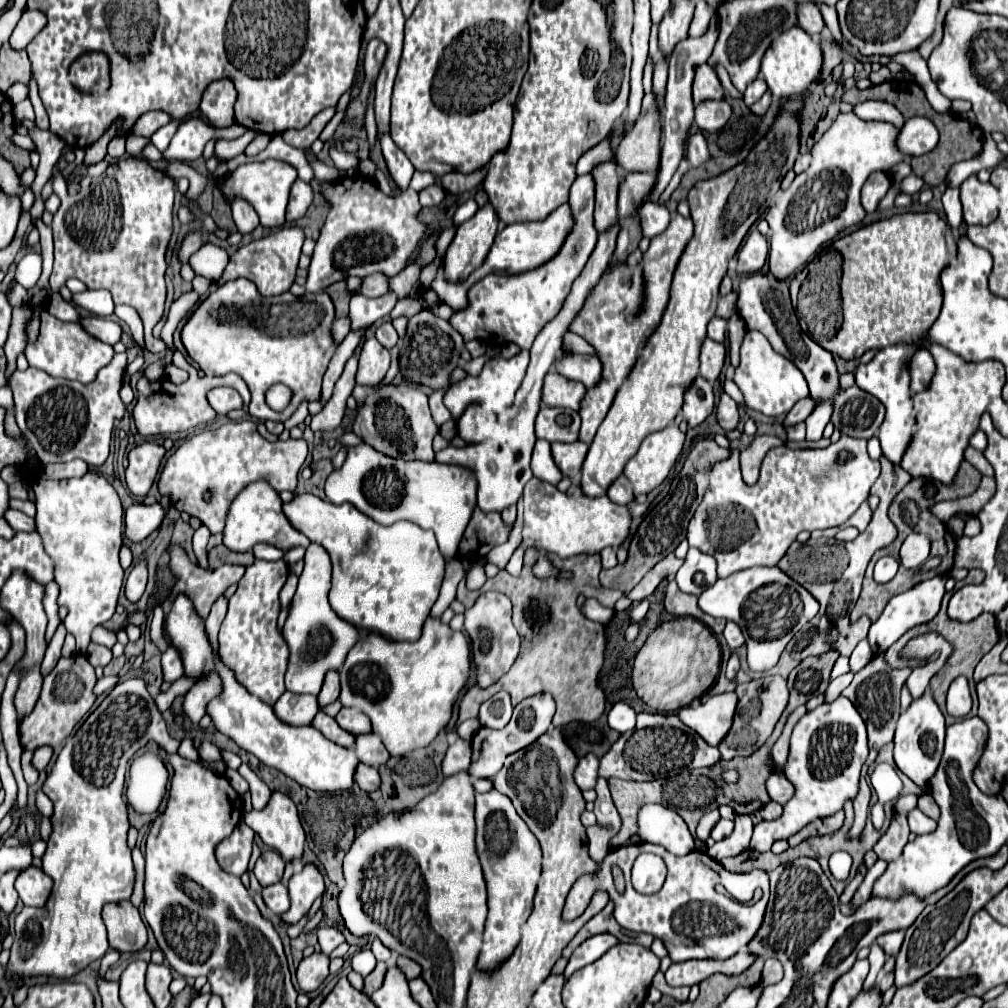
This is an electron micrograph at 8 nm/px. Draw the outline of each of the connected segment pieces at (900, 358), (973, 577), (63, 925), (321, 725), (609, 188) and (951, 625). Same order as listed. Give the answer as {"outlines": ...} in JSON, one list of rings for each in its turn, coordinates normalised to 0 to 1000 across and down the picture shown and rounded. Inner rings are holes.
{"outlines":[[[[909,338],[907,340],[889,340],[885,344],[871,348],[863,360],[851,362],[851,366],[849,366],[849,382],[853,386],[865,390],[879,404],[879,416],[873,422],[871,436],[875,439],[877,453],[887,461],[895,459],[895,449],[899,449],[899,441],[903,441],[903,434],[907,434],[907,426],[909,426],[907,400],[905,400],[905,390],[903,390],[903,370],[901,370],[903,354],[909,348],[911,348]]],[[[964,564],[961,566],[961,569],[957,574],[948,577],[947,582],[944,585],[943,589],[946,589],[949,585],[951,585],[957,580],[972,579],[976,575],[976,573],[977,568],[974,565]]],[[[129,672],[119,676],[109,689],[99,697],[95,705],[87,709],[81,721],[65,733],[62,739],[52,765],[42,781],[42,785],[54,797],[52,818],[54,824],[48,834],[48,842],[42,850],[42,862],[52,870],[54,878],[50,890],[44,900],[24,900],[24,906],[14,914],[14,938],[8,953],[8,967],[4,971],[4,979],[16,977],[30,969],[54,969],[54,971],[69,971],[81,961],[85,961],[91,953],[101,951],[107,943],[105,920],[99,910],[103,896],[129,892],[135,874],[135,862],[131,856],[129,840],[125,836],[129,814],[127,814],[127,799],[123,791],[123,771],[127,753],[143,741],[147,735],[155,735],[163,731],[163,737],[173,737],[167,729],[161,707],[155,703],[153,693],[145,686],[145,680],[137,672]],[[123,749],[123,763],[117,763],[119,753]]],[[[317,705],[317,707],[312,711],[310,719],[312,719],[321,731],[325,731],[327,735],[331,735],[331,737],[335,737],[335,739],[339,739],[339,741],[351,741],[353,729],[343,727],[343,725],[331,715],[331,711],[323,709],[321,705]]],[[[607,160],[593,164],[587,170],[591,178],[591,209],[589,209],[589,225],[593,231],[597,227],[605,227],[609,219],[613,219],[613,168]]],[[[941,587],[937,589],[935,594],[934,603],[929,612],[918,619],[909,621],[903,626],[899,627],[893,634],[887,638],[887,642],[883,642],[881,646],[877,646],[877,654],[883,662],[887,664],[894,664],[896,662],[902,661],[905,664],[911,660],[911,656],[901,656],[892,652],[893,644],[901,638],[903,634],[911,630],[916,630],[917,628],[929,626],[933,630],[937,630],[937,634],[946,642],[944,650],[940,652],[938,660],[923,674],[922,682],[925,686],[925,691],[938,691],[938,686],[942,682],[942,678],[950,672],[950,670],[964,670],[966,668],[966,662],[970,660],[970,656],[990,638],[990,626],[988,626],[988,612],[984,608],[974,608],[972,612],[968,612],[966,616],[962,618],[950,618],[950,616],[942,616],[939,610],[939,602],[941,598]]]]}

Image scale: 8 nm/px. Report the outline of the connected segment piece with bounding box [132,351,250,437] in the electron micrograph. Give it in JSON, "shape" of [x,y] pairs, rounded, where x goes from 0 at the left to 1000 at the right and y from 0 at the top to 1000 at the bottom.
{"shape":[[[177,348],[173,350],[173,362],[187,368],[188,374],[185,380],[173,382],[167,374],[159,374],[155,378],[149,378],[149,376],[145,376],[145,372],[141,372],[139,378],[137,378],[137,382],[135,382],[137,394],[135,394],[135,402],[133,402],[131,414],[133,414],[135,426],[137,426],[137,430],[141,434],[163,432],[163,430],[179,430],[179,428],[187,428],[187,426],[190,426],[194,422],[211,417],[215,413],[215,410],[207,402],[204,390],[208,386],[212,386],[212,384],[218,384],[218,382],[234,386],[240,392],[242,400],[244,402],[248,400],[248,386],[240,378],[240,374],[236,374],[232,370],[226,370],[226,372],[220,372],[220,374],[196,374],[196,367],[188,362],[185,354],[181,350],[177,350]]]}

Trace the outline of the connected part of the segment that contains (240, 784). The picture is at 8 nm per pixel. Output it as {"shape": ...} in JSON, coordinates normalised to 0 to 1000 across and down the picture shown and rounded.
{"shape":[[[224,761],[224,767],[222,767],[222,769],[224,769],[224,773],[228,775],[228,779],[230,779],[238,789],[246,785],[246,777],[244,777],[244,773],[242,773],[236,765],[232,765],[232,763],[226,763],[226,761]]]}

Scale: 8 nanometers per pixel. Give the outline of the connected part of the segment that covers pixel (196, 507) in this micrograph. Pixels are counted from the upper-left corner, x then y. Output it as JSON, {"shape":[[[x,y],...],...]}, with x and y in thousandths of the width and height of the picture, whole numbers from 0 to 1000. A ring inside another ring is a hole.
{"shape":[[[228,418],[216,426],[200,428],[185,436],[163,459],[157,487],[169,495],[169,501],[177,507],[185,507],[190,513],[196,513],[210,529],[220,529],[224,521],[224,509],[228,497],[250,477],[264,473],[274,487],[294,487],[296,469],[304,455],[304,438],[286,436],[286,438],[264,438],[256,426],[254,418]],[[204,485],[212,487],[210,499],[200,495]]]}

